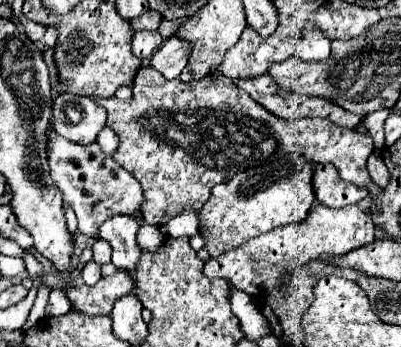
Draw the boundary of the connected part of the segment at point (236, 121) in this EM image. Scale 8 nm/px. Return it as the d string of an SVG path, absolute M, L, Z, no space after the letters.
M141 67L135 75L131 101L123 103L121 99L115 99L115 97L109 97L109 99L93 97L93 101L107 109L107 115L109 115L107 127L111 127L119 137L119 149L115 151L113 159L123 169L133 173L139 179L139 183L143 183L143 189L147 195L143 203L143 223L147 225L161 227L171 217L177 217L187 211L199 211L199 207L207 203L211 189L217 183L229 181L233 175L247 171L251 167L265 165L275 155L277 159L283 159L291 153L297 153L311 163L335 165L339 175L347 183L367 189L365 203L369 207L373 205L375 199L383 195L383 189L371 181L365 169L365 161L373 153L373 139L369 135L363 135L355 129L339 127L329 119L321 119L321 117L315 117L315 119L307 117L299 121L287 121L287 119L275 117L271 111L265 111L265 107L255 103L245 91L241 91L233 83L233 79L221 75L221 71L217 71L215 75L207 75L199 81L183 83L179 77L167 81L153 67Z

